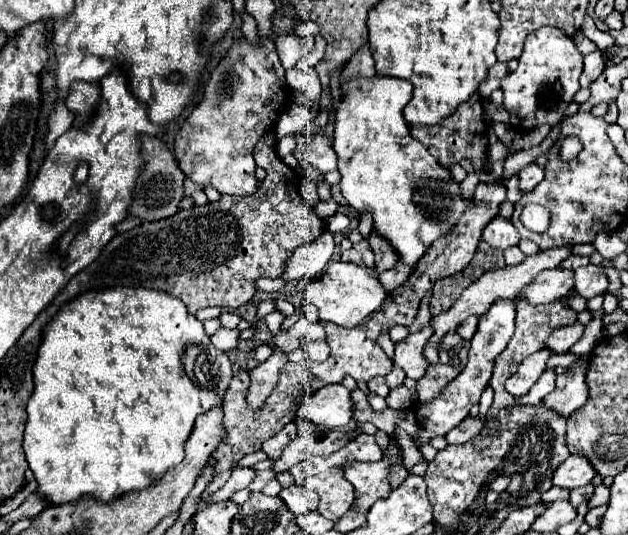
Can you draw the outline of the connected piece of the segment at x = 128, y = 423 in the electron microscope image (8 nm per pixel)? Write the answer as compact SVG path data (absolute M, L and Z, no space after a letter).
M108 288L100 292L88 292L78 296L74 302L66 304L66 310L46 326L46 338L42 340L42 350L38 350L38 362L34 364L34 392L28 402L28 422L24 430L24 452L38 482L36 494L48 504L78 502L82 496L94 496L98 502L110 502L128 492L140 492L156 484L168 466L176 466L184 458L184 444L192 434L196 418L222 406L224 394L232 380L232 362L228 356L214 348L210 336L204 332L202 322L192 316L186 306L166 292L148 288Z

